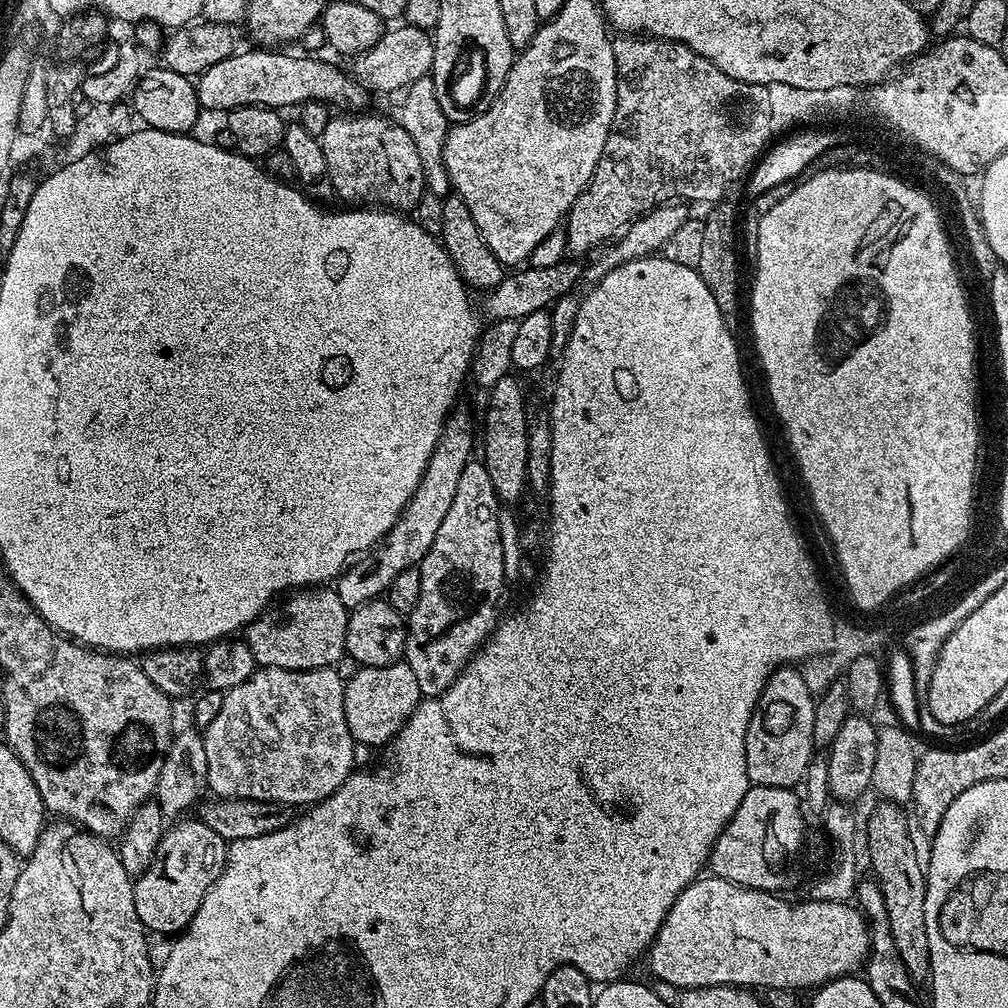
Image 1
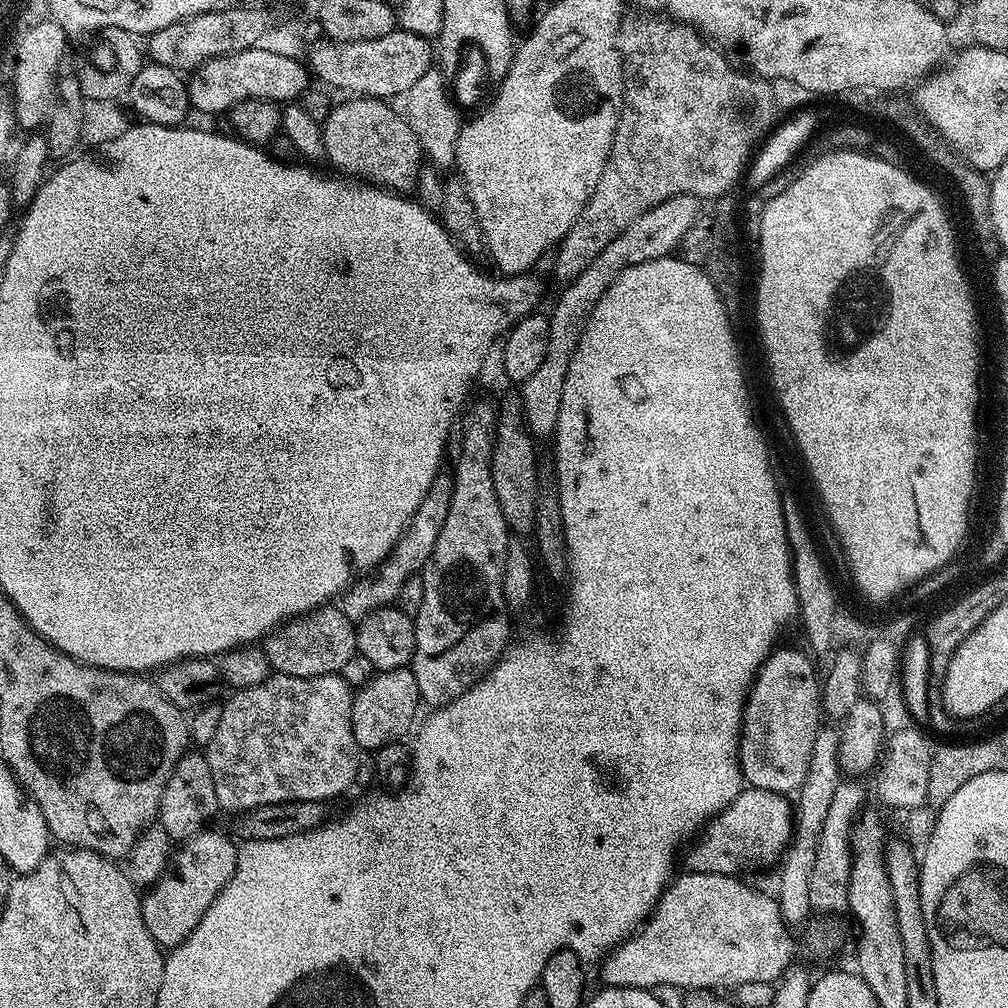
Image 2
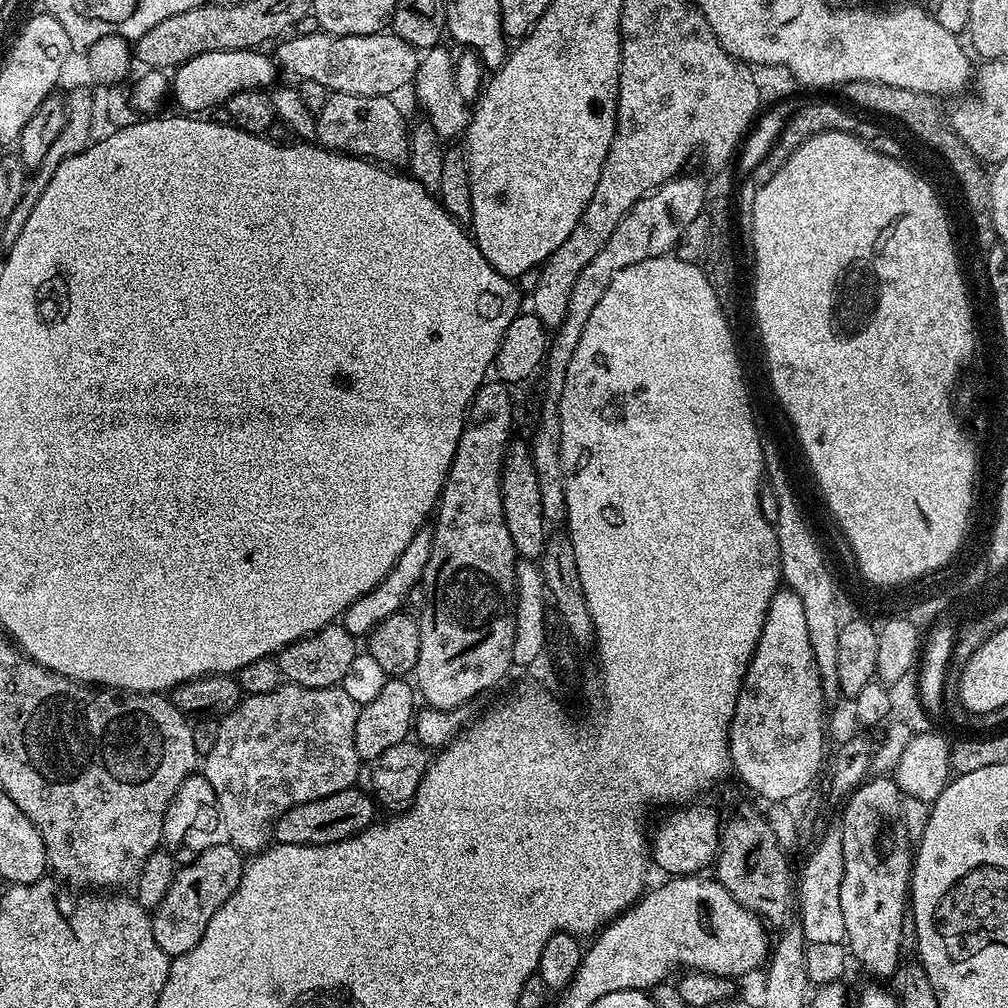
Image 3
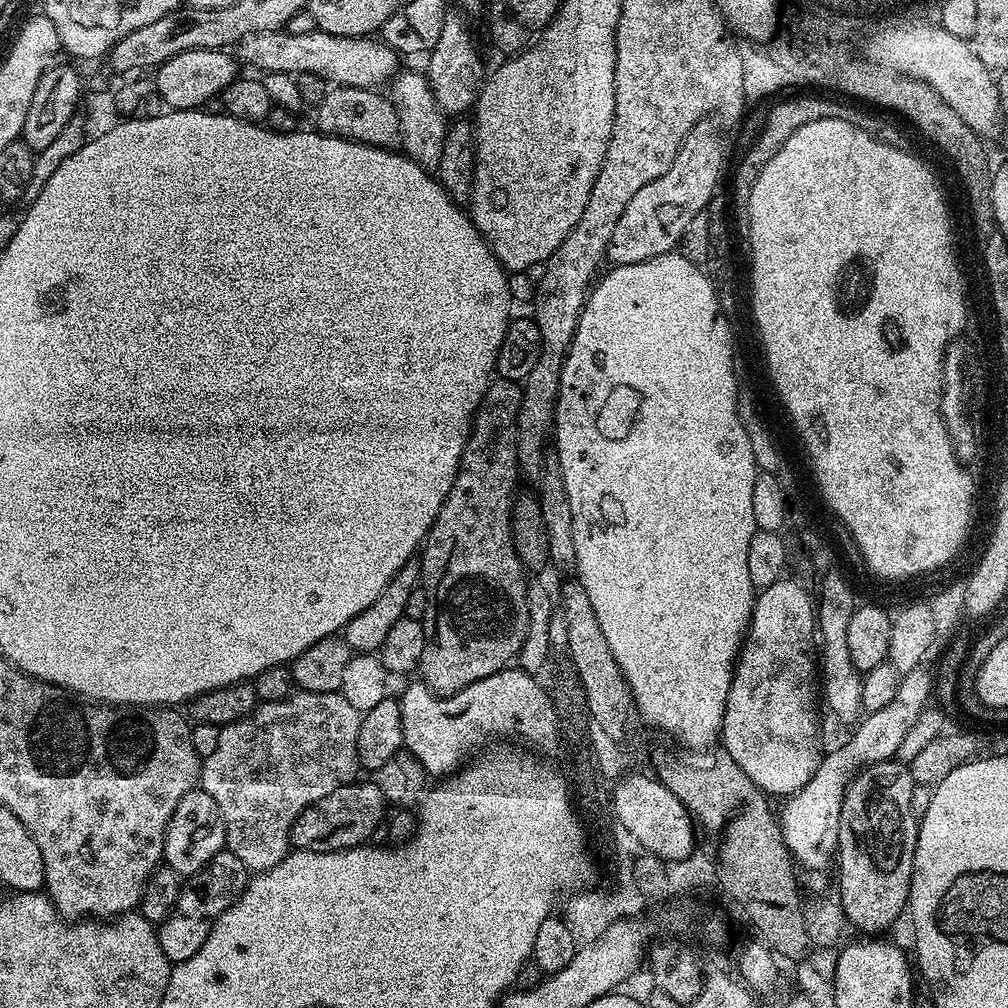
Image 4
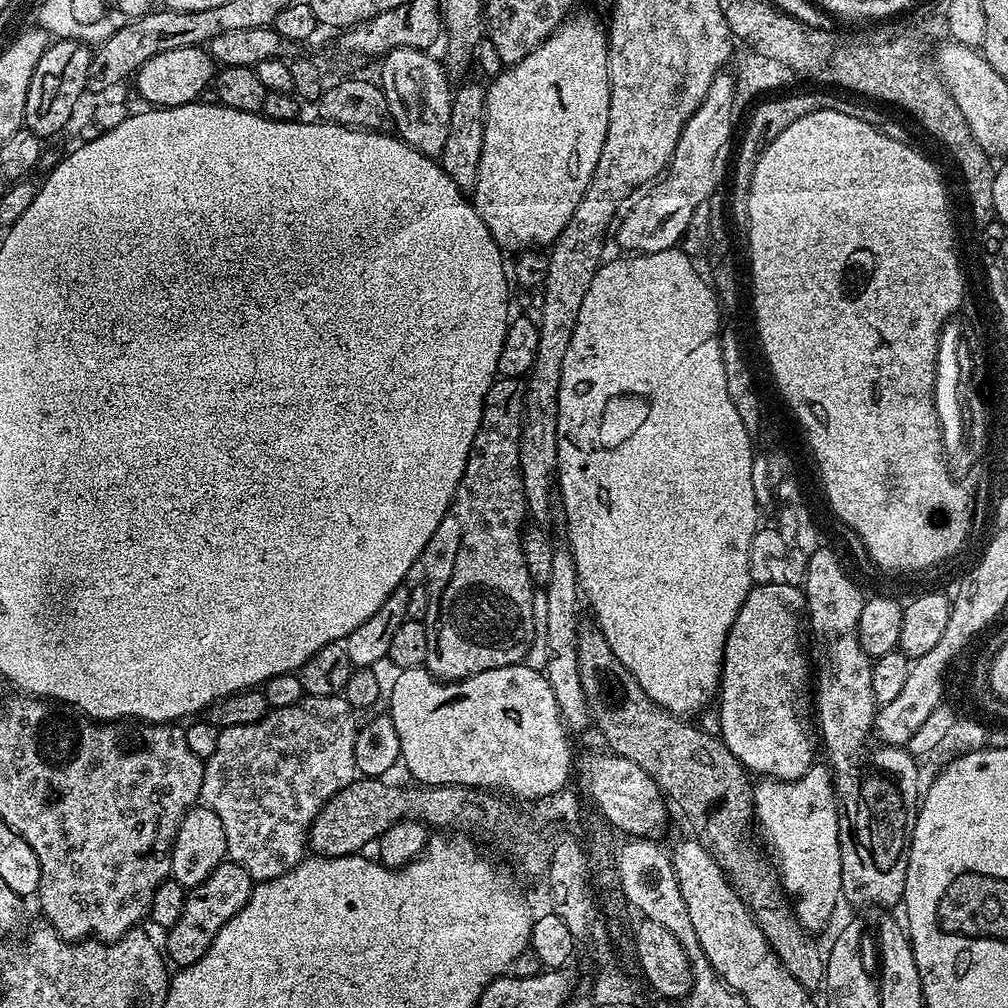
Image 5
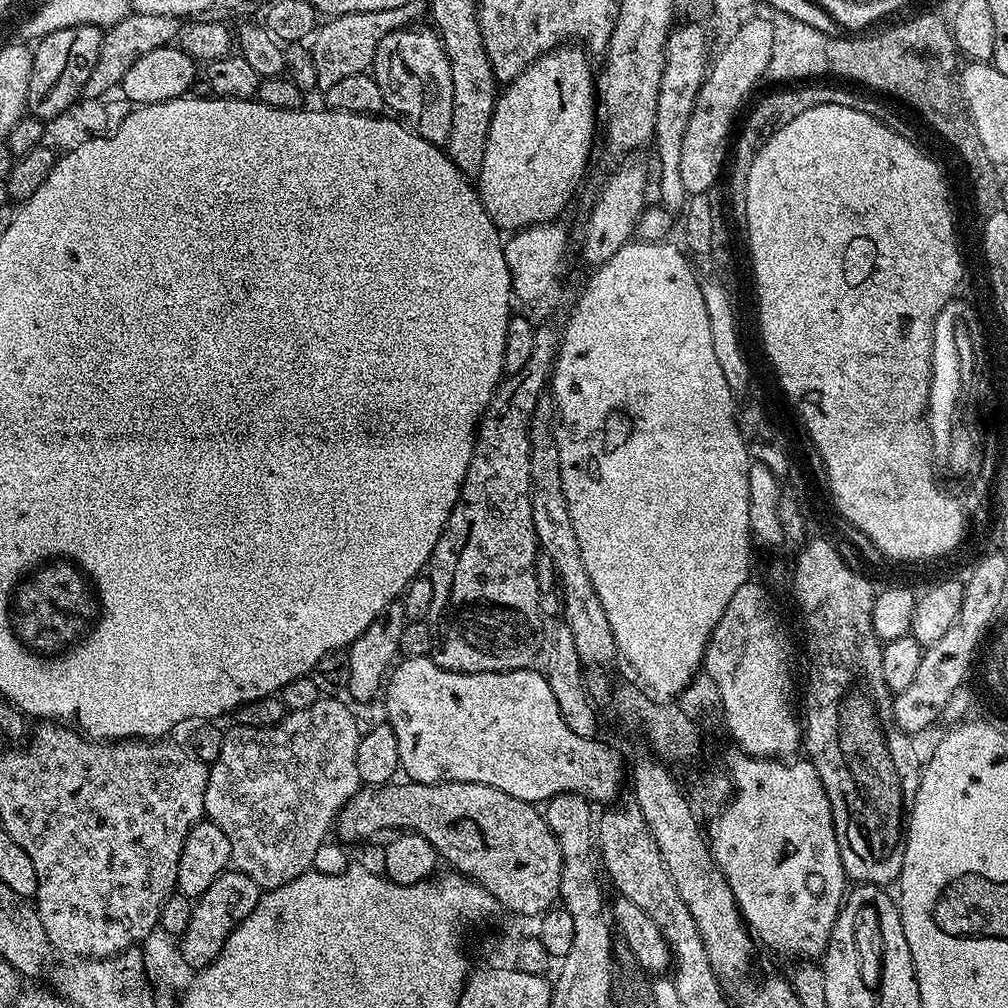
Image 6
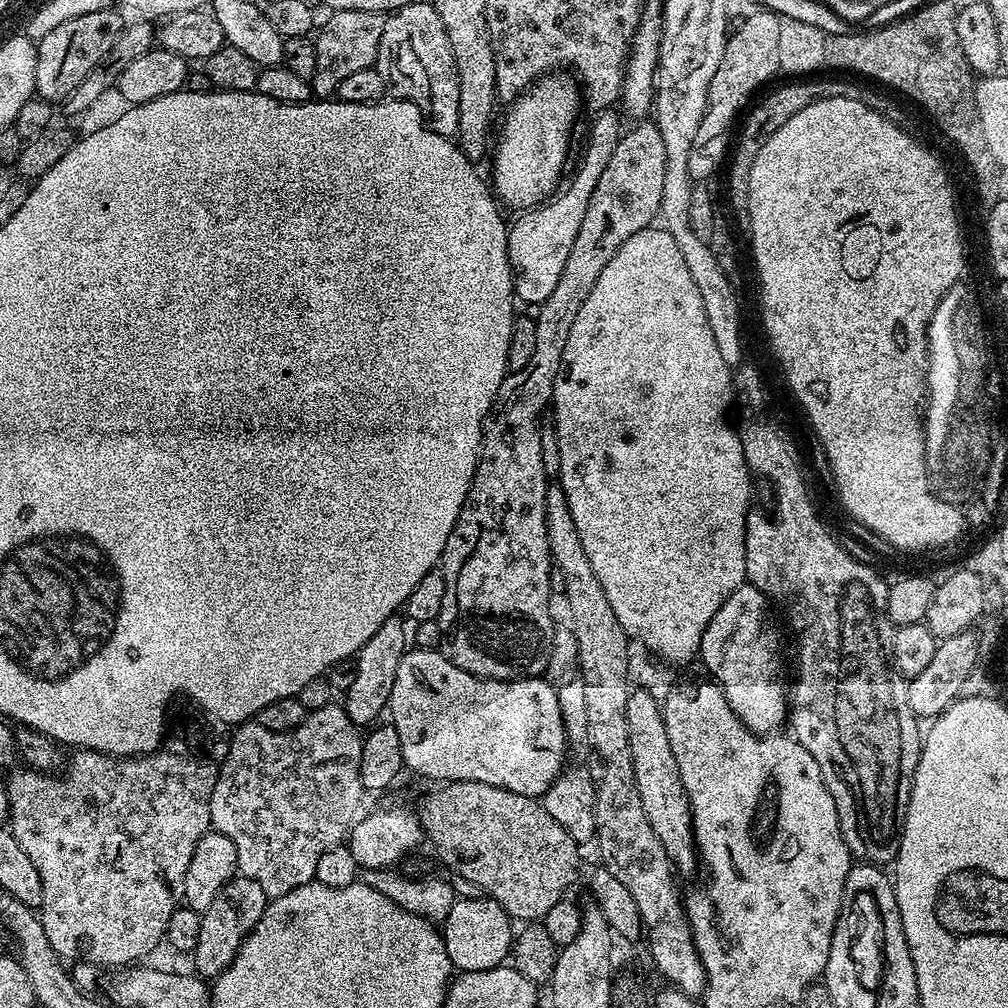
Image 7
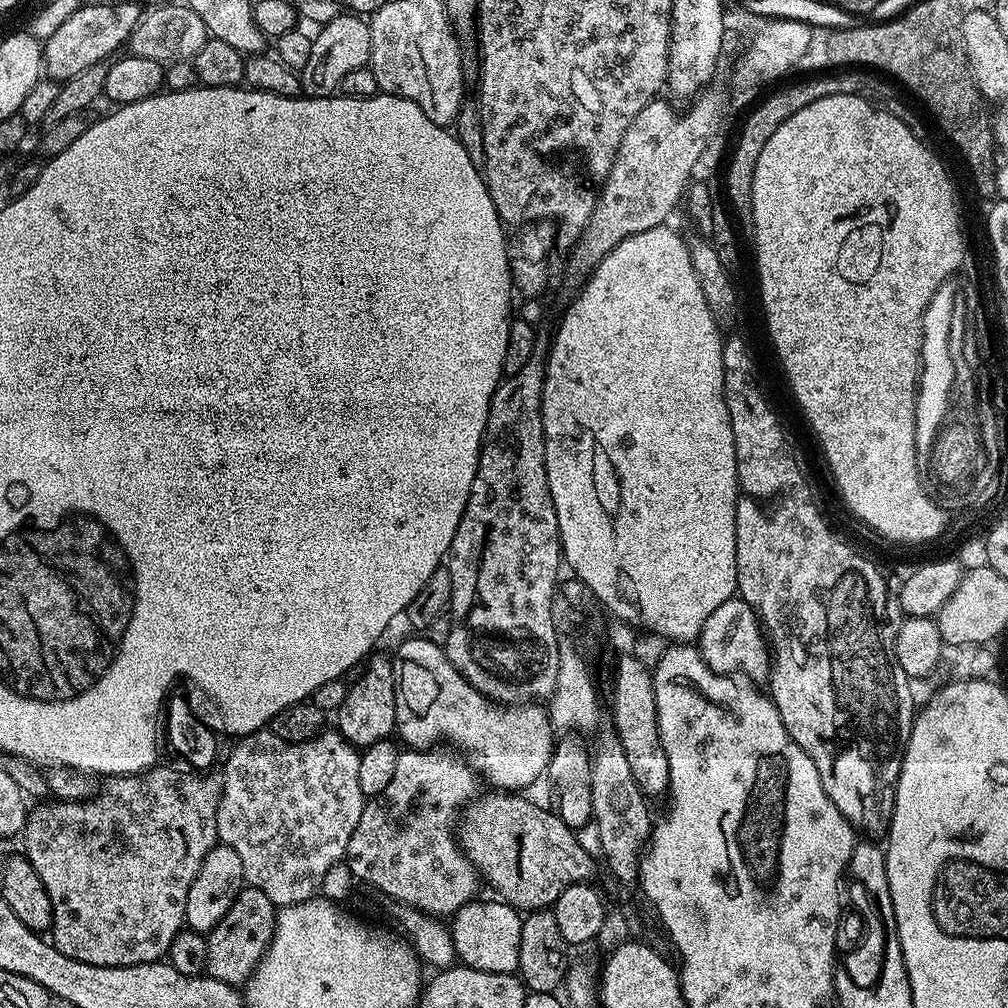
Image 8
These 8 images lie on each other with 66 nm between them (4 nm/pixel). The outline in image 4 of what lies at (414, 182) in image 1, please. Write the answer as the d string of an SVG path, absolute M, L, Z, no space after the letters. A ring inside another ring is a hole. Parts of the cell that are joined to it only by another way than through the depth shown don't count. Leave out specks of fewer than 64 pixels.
M329 87L320 104L315 105L315 127L328 136L341 136L347 140L357 140L372 144L375 148L392 148L399 145L400 127L396 105L387 95L379 96L379 91L371 88Z

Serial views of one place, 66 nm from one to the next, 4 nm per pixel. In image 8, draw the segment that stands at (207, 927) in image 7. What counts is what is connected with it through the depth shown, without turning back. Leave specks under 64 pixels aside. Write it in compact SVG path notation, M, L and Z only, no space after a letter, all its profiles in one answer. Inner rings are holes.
M248 886L237 892L230 908L207 933L207 975L233 986L243 985L274 935L276 914L277 909L262 890Z

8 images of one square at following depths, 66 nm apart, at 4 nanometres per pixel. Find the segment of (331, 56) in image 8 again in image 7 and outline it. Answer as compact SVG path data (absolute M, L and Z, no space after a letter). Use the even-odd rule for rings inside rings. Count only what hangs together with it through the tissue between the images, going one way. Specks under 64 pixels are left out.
M366 10L333 11L332 16L315 33L314 47L314 74L310 87L317 97L328 98L336 91L336 84L342 82L357 70L366 70L373 67L376 62L376 45L379 42L381 17L374 12Z

